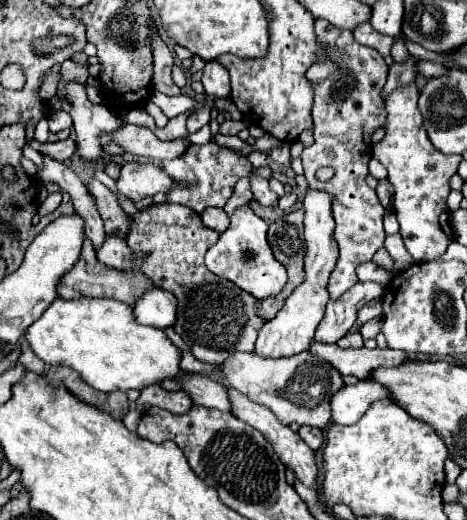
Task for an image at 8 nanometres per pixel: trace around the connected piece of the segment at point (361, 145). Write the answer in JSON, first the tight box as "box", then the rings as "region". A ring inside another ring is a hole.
{"box":[302,19,388,299],"region":[[[316,19],[316,33],[318,41],[322,41],[326,47],[344,49],[344,57],[338,59],[340,69],[330,75],[326,81],[314,83],[314,145],[306,147],[302,151],[302,165],[304,175],[308,179],[310,189],[322,189],[332,193],[332,213],[336,221],[334,239],[340,247],[340,257],[336,261],[334,271],[330,273],[328,281],[328,293],[330,299],[338,299],[344,291],[354,287],[358,283],[356,267],[372,261],[374,253],[384,243],[384,227],[382,219],[386,209],[380,205],[376,191],[366,185],[368,175],[368,161],[372,157],[370,145],[372,145],[372,131],[376,127],[384,127],[386,123],[386,109],[384,101],[380,97],[380,91],[386,83],[388,65],[384,63],[382,55],[376,49],[358,45],[352,37],[352,31],[338,29],[330,25],[324,19]],[[322,167],[334,169],[334,177],[330,181],[316,179],[316,171]]]}

